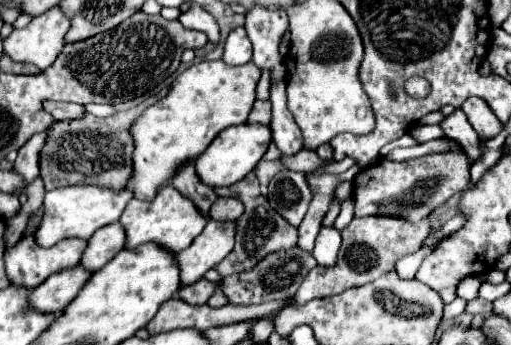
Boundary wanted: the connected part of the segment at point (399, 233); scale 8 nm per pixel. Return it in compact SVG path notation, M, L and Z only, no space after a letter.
M369 217L369 219L353 219L345 231L341 231L343 245L339 251L337 267L315 267L303 279L299 291L287 299L289 305L303 305L311 299L339 295L351 287L361 287L375 281L379 275L395 271L397 259L415 253L423 239L429 235L429 219L425 223L401 223L401 219L385 219L385 217Z

